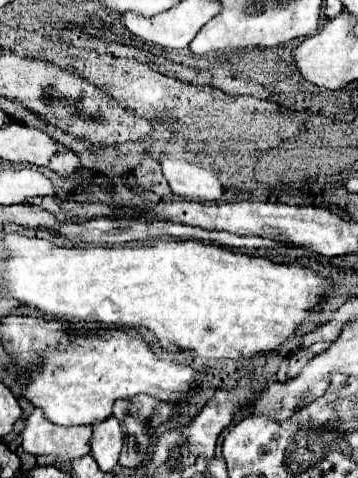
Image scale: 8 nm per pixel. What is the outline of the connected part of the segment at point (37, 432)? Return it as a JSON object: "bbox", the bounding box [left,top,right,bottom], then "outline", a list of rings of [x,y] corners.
{"bbox":[20,409,92,461],"outline":[[[34,409],[24,421],[20,437],[26,453],[54,455],[72,461],[90,453],[92,427],[54,427],[54,423],[44,417],[42,409]]]}

